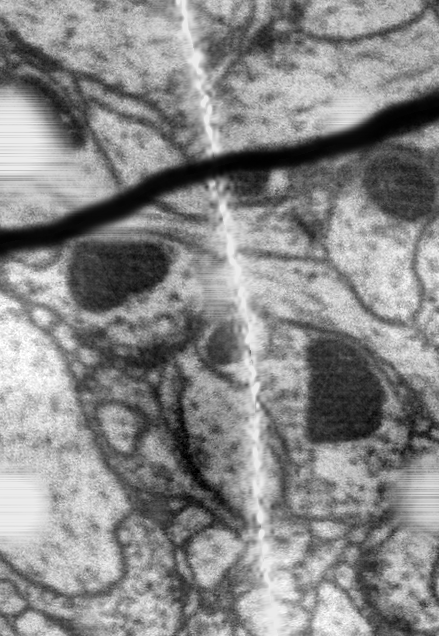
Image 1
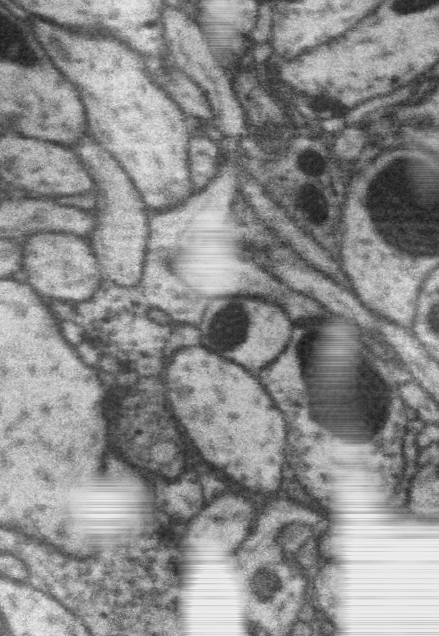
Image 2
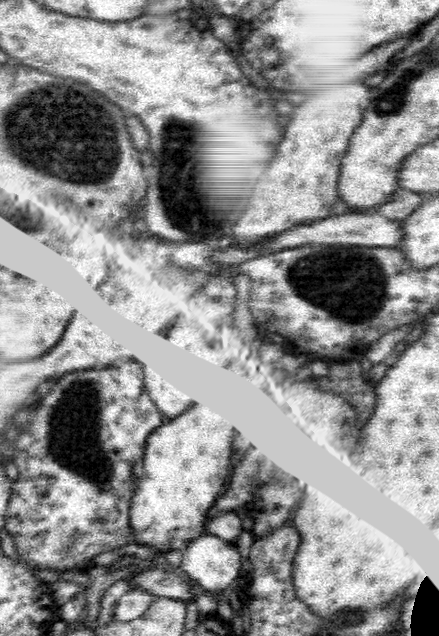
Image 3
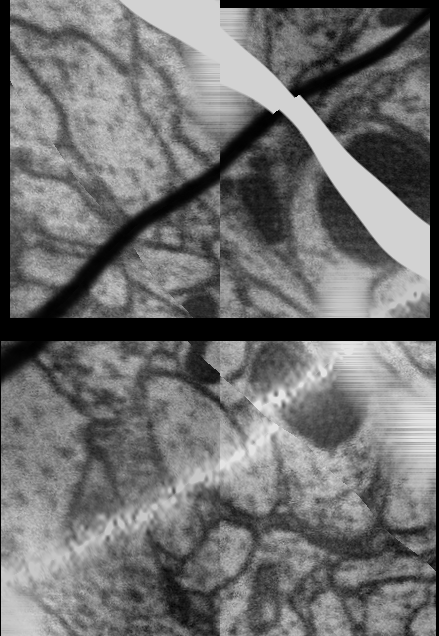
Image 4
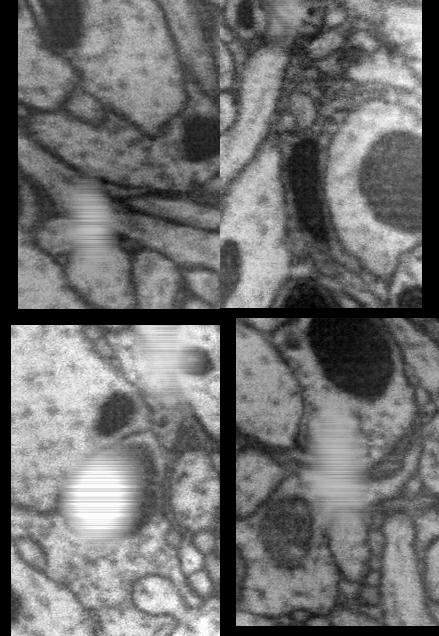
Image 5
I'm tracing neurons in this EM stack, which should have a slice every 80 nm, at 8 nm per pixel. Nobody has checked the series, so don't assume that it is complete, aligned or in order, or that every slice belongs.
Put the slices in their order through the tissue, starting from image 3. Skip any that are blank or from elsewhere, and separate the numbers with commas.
3, 1, 2, 4, 5

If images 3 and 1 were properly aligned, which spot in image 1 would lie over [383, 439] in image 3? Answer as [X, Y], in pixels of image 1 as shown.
[66, 437]

